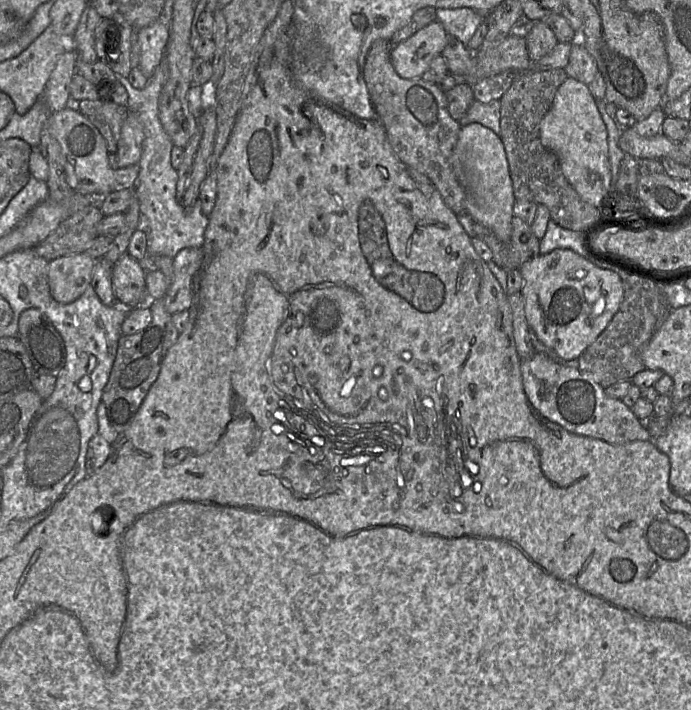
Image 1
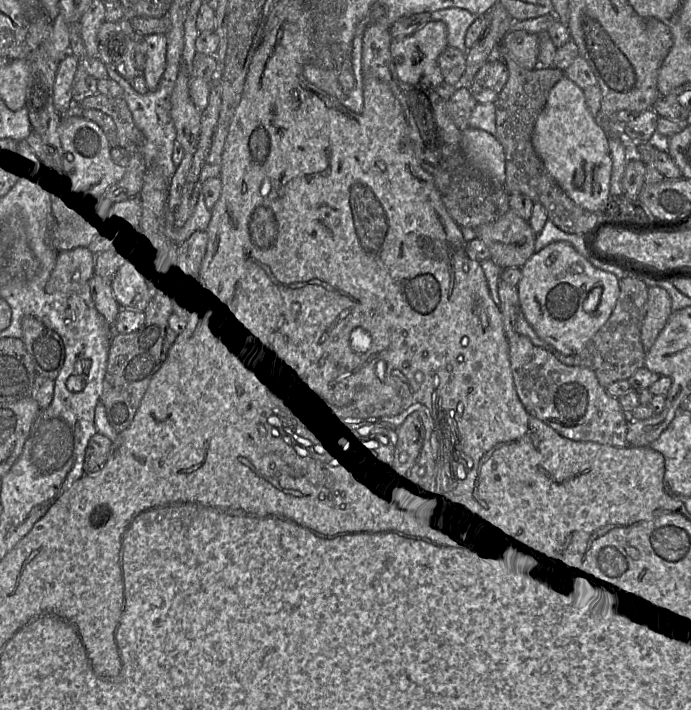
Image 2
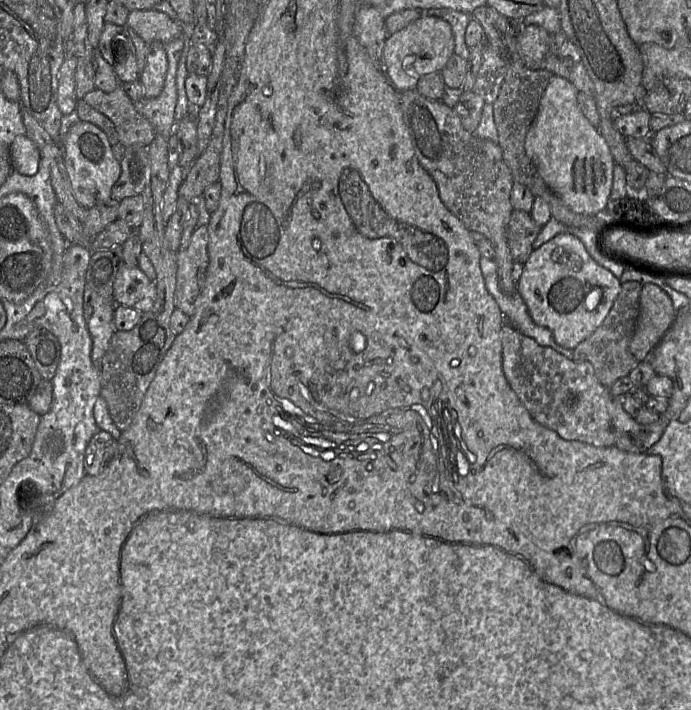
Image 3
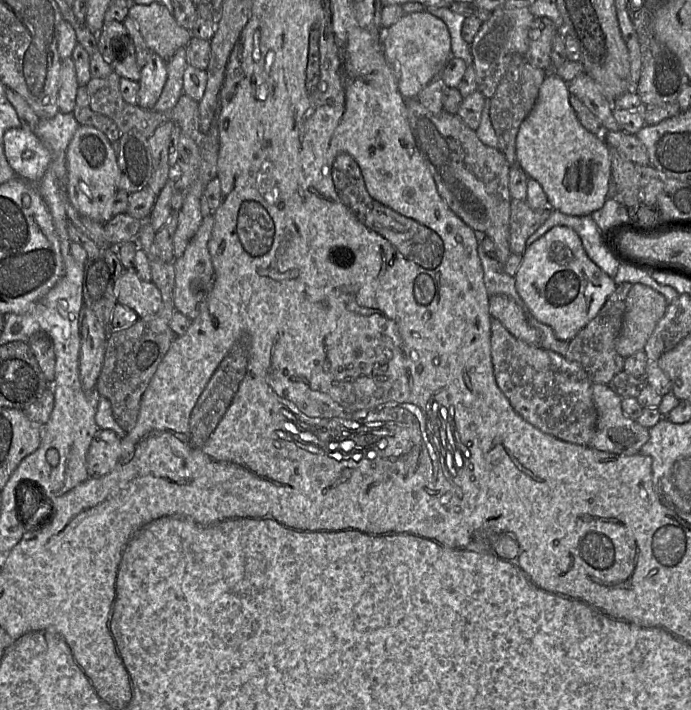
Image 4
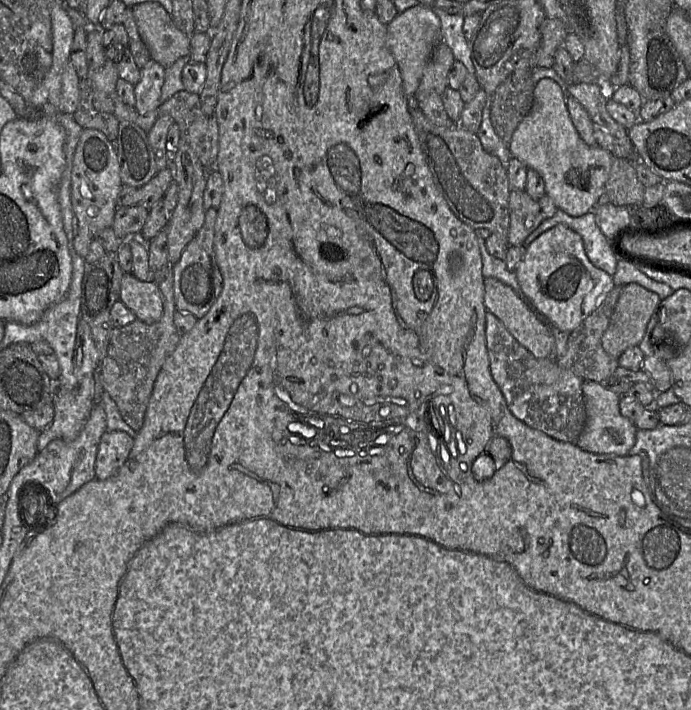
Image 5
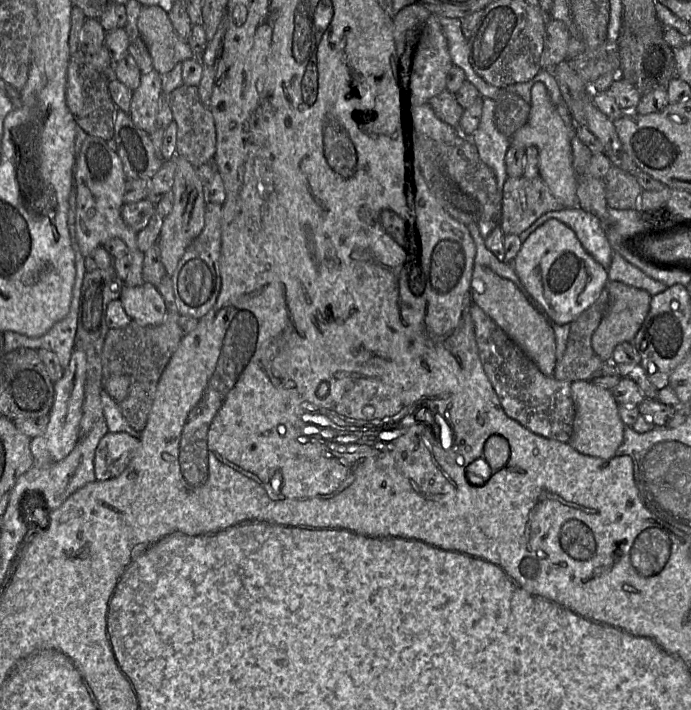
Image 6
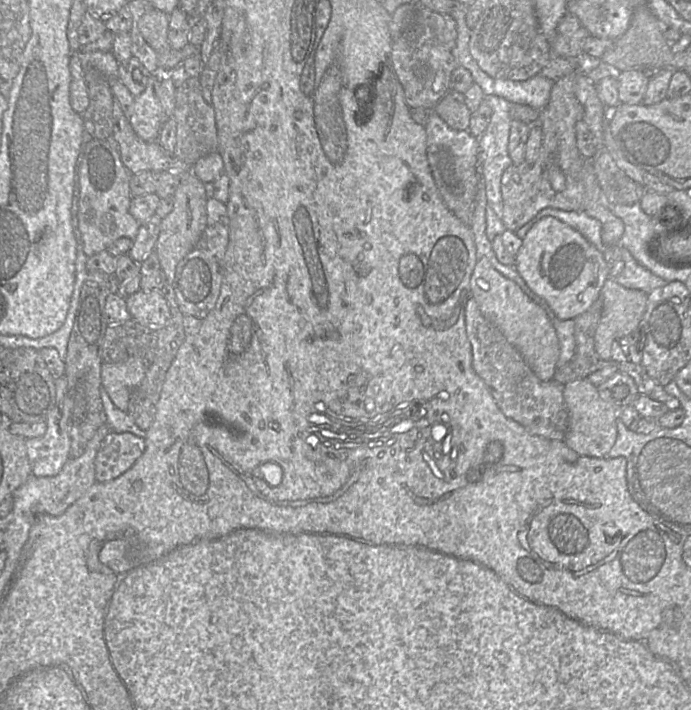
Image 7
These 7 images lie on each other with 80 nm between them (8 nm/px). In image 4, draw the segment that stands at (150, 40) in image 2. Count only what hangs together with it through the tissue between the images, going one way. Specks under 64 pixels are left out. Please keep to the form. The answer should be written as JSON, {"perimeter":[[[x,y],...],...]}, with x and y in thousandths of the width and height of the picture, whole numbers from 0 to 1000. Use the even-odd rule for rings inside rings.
{"perimeter":[[[217,73],[211,92],[204,97],[198,148],[221,155],[242,114],[242,87],[224,73]]]}

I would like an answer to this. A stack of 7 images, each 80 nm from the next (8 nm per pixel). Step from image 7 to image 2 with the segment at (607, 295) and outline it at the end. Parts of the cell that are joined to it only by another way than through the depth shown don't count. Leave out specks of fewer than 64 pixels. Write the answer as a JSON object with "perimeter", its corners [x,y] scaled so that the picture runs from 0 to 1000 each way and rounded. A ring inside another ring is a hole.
{"perimeter":[[[954,403],[939,404],[935,444],[928,461],[928,482],[933,496],[944,489],[973,439],[967,411]]]}

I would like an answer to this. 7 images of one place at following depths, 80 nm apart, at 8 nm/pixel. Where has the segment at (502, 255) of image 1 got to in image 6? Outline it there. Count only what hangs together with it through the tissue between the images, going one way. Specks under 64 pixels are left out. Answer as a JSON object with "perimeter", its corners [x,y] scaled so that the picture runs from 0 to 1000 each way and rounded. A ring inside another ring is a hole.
{"perimeter":[[[758,248],[751,251],[735,249],[728,262],[724,320],[729,331],[751,332],[786,301],[797,297],[812,297],[818,293],[818,289],[797,272],[781,248],[771,252]]]}

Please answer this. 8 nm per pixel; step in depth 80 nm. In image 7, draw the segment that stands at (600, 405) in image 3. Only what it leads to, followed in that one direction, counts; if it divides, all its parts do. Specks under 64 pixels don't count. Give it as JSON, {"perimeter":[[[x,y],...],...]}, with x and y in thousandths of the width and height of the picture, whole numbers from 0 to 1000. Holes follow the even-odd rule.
{"perimeter":[[[685,418],[673,430],[673,458],[683,492],[683,515],[702,538],[725,580],[754,597],[766,610],[815,621],[822,603],[822,577],[810,539],[781,535],[751,494],[693,438]]]}

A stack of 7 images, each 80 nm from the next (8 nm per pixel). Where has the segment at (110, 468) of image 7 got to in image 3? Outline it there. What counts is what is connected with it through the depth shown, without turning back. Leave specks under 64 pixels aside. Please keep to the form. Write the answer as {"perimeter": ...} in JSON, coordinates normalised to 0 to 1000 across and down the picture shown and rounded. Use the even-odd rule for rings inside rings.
{"perimeter":[[[143,606],[124,630],[122,661],[126,669],[137,669],[151,661],[165,642],[169,620],[155,607]]]}

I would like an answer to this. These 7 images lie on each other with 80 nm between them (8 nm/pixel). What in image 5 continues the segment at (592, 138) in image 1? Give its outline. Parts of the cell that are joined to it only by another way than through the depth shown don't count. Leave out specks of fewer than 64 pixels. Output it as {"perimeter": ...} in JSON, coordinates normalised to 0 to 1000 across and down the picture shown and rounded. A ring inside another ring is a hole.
{"perimeter":[[[796,110],[776,117],[770,152],[744,185],[737,211],[741,221],[783,246],[789,272],[809,296],[825,304],[860,297],[877,270],[887,221],[874,210],[848,203],[839,193],[826,169],[819,134]]]}

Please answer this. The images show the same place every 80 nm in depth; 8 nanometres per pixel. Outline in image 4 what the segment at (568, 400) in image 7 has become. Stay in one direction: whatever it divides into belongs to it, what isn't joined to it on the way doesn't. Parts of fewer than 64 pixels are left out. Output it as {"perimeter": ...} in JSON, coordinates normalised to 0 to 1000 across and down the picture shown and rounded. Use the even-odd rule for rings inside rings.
{"perimeter":[[[858,541],[857,558],[864,580],[864,597],[852,628],[897,641],[925,638],[939,620],[939,604],[902,582],[900,559],[880,541]]]}

